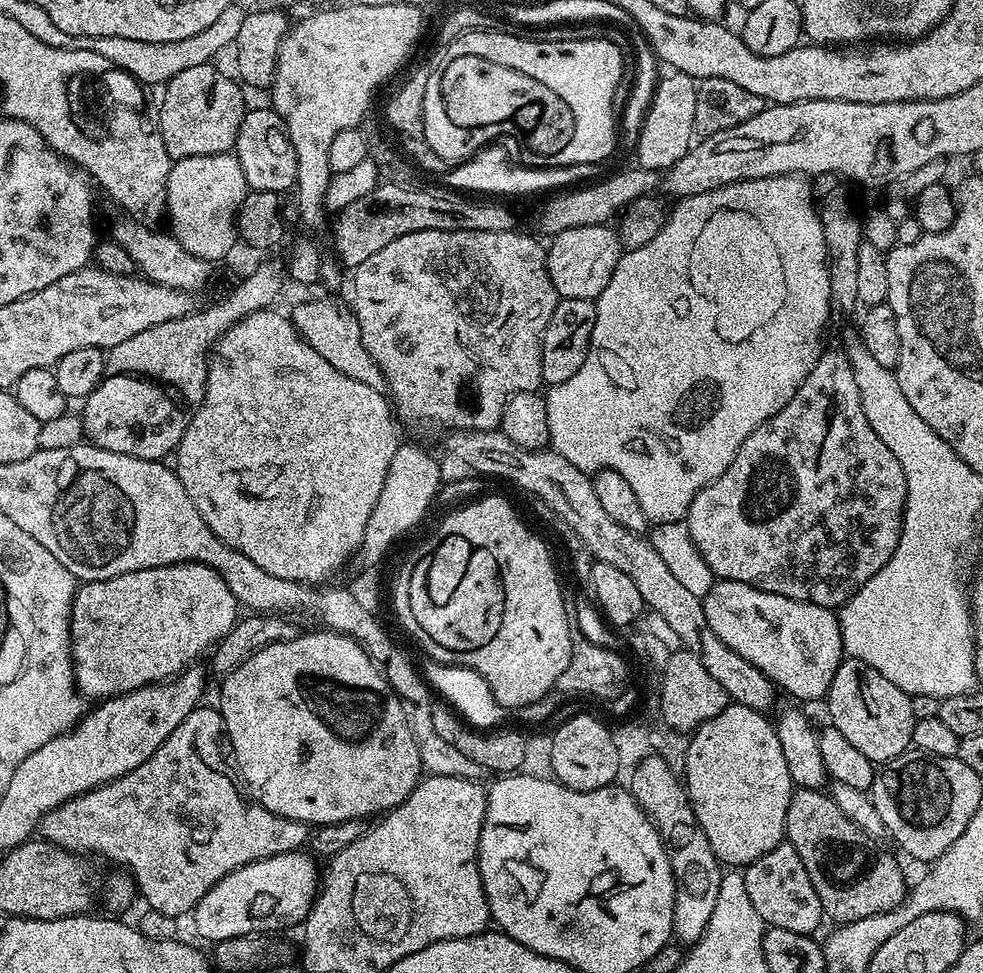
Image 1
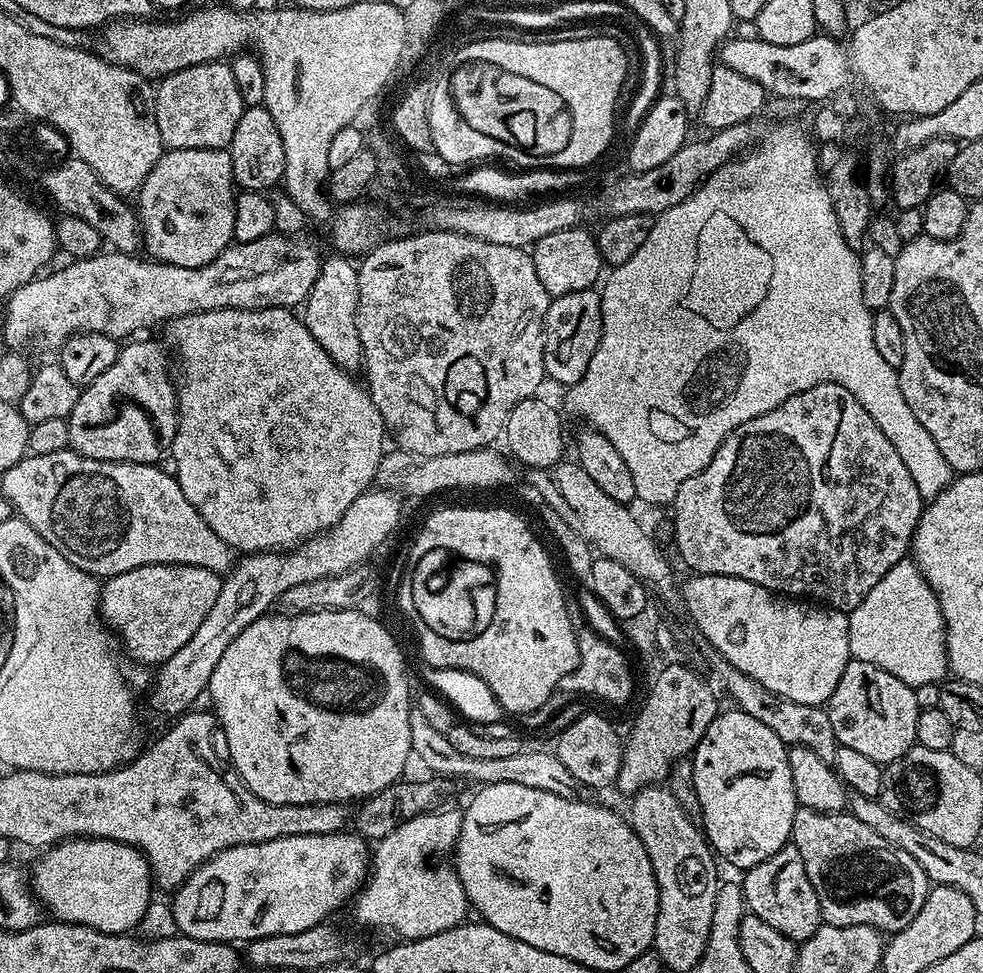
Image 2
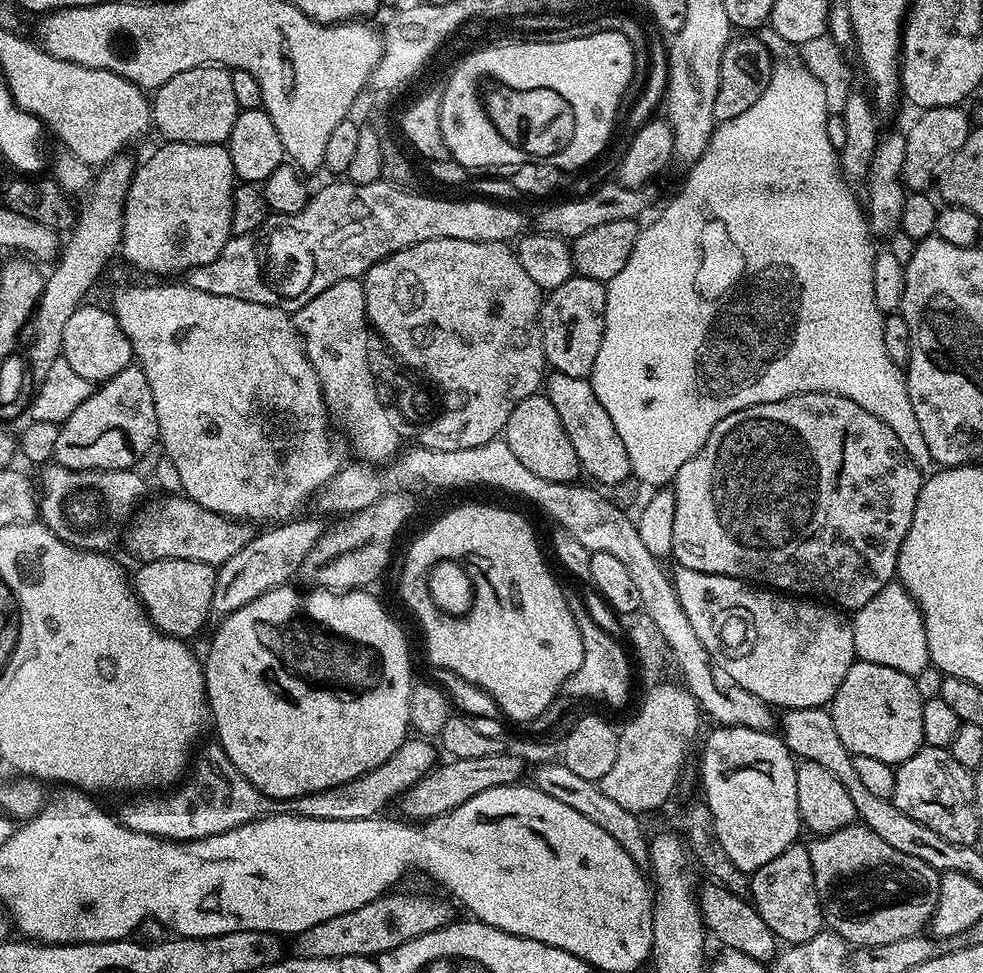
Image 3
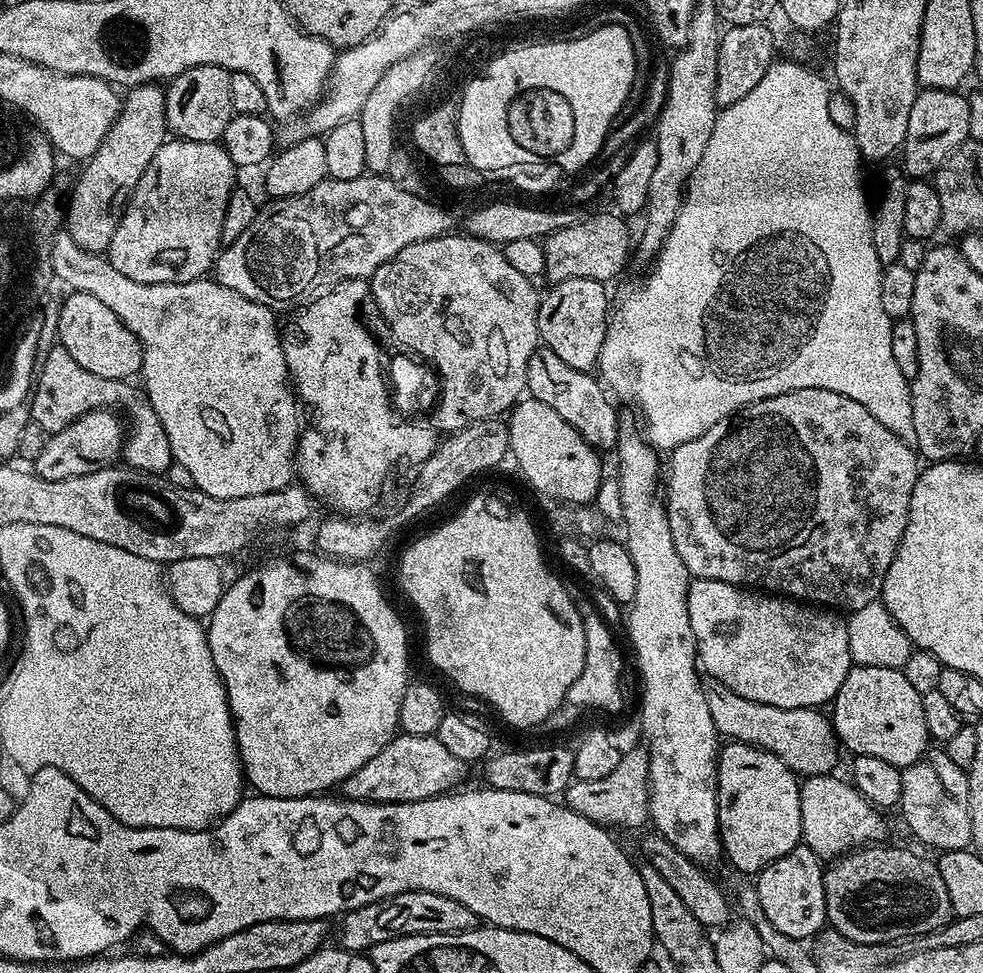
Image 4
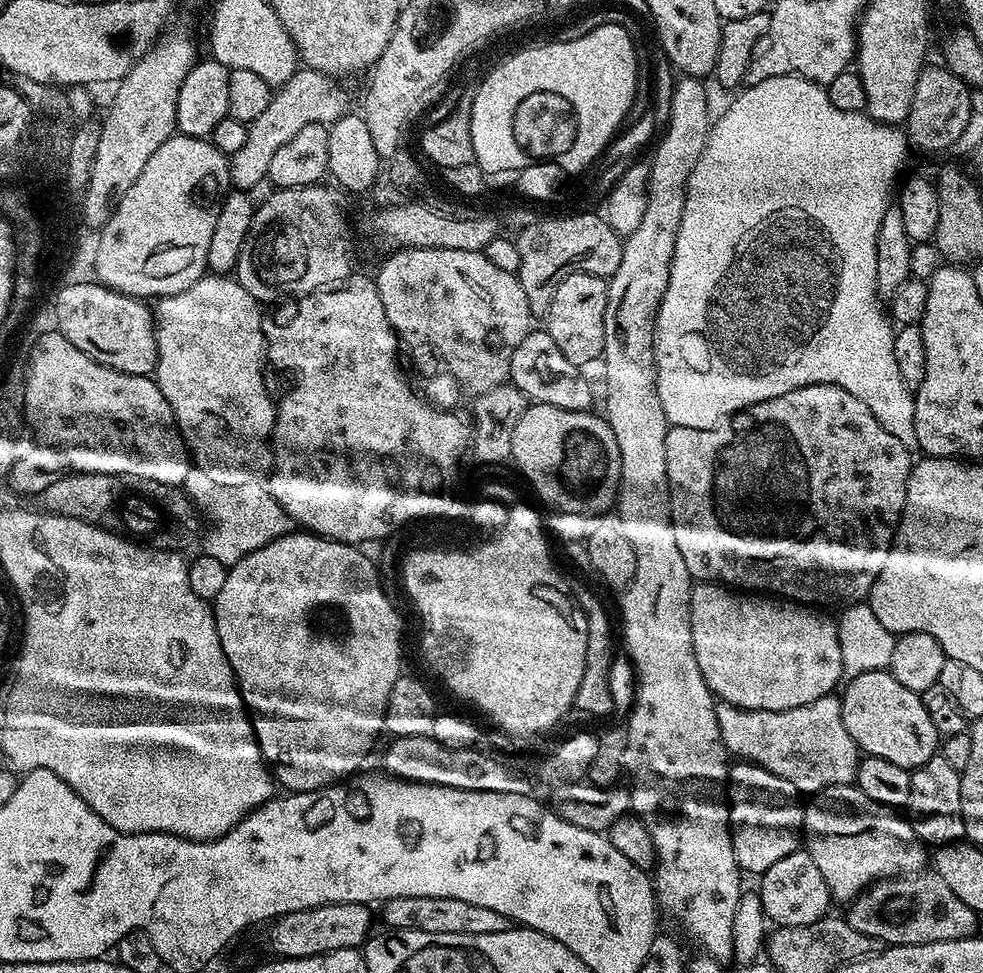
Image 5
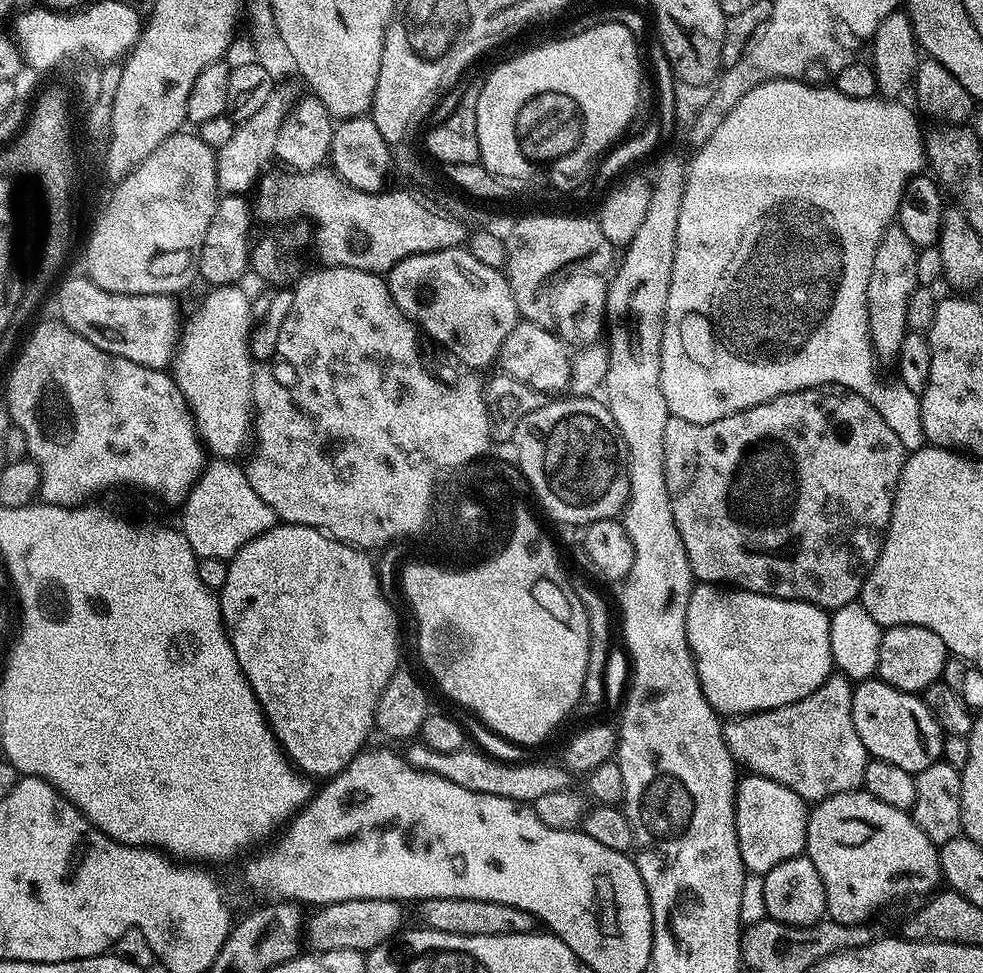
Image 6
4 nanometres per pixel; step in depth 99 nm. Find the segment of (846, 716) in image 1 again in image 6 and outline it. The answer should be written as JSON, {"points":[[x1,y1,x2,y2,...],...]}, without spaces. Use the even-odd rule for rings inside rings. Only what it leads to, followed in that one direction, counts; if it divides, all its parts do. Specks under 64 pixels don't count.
{"points":[[879,678,861,680,852,690,852,717,854,730,858,730,858,738,862,738,862,746,866,746,869,757,894,762,894,766,902,766,902,770,913,774,926,770,926,766,941,759,945,733,941,732,919,695,898,690]]}

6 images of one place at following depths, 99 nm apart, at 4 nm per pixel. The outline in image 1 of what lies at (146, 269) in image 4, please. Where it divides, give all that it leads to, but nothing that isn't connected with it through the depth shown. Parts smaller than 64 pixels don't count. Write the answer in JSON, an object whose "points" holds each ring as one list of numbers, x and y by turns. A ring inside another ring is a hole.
{"points":[[232,152,206,154,175,161,170,170,170,178,166,182,166,224,169,224,167,227,170,229,170,235,182,246,182,250,188,250,190,254,203,260,219,262,235,244,238,244,236,215,249,191,246,174,242,174,242,162,238,162,238,158]]}

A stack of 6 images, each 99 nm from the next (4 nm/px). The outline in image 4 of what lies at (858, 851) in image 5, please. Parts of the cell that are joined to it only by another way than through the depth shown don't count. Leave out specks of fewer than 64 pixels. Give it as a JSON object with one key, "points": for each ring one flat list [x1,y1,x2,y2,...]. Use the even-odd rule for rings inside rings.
{"points":[[836,774,809,776,800,784,800,835,802,843,821,858,839,858,857,848,875,845,888,832,881,809,874,807,847,779,839,780]]}

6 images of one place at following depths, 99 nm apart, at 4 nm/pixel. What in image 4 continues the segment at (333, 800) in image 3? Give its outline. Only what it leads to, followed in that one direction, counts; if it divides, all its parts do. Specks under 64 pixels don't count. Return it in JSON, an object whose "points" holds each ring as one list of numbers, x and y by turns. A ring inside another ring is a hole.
{"points":[[397,734,366,766,362,766,350,778,338,786,338,792,346,800,366,800,370,804,397,804,418,802,445,795,459,789,470,768,469,761,454,758,435,736,405,736]]}

